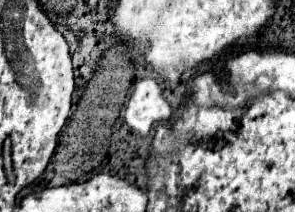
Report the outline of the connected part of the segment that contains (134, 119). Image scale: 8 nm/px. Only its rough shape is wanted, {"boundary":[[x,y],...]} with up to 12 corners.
{"boundary":[[142,76],[124,120],[142,136],[172,116],[160,82]]}

